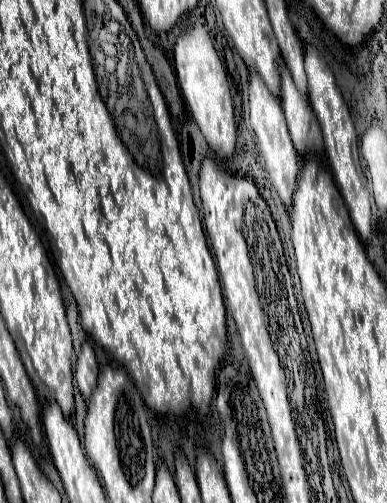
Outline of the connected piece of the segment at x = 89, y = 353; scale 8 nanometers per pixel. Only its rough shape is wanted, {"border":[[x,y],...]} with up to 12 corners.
{"border":[[83,343],[75,379],[81,395],[89,399],[97,383],[97,359]]}

